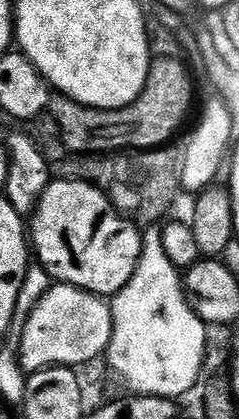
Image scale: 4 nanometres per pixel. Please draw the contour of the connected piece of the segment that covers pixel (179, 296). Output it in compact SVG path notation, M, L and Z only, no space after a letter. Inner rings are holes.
M150 228L145 231L142 259L138 262L136 272L123 290L113 295L109 308L110 314L114 317L113 345L119 350L126 350L126 354L138 354L138 358L130 358L124 366L142 366L142 370L146 370L146 386L142 386L142 395L178 400L181 399L181 394L188 393L197 384L198 377L206 366L208 326L198 317L190 304L190 299L187 298L184 278L179 267L174 266L164 252L161 229Z

